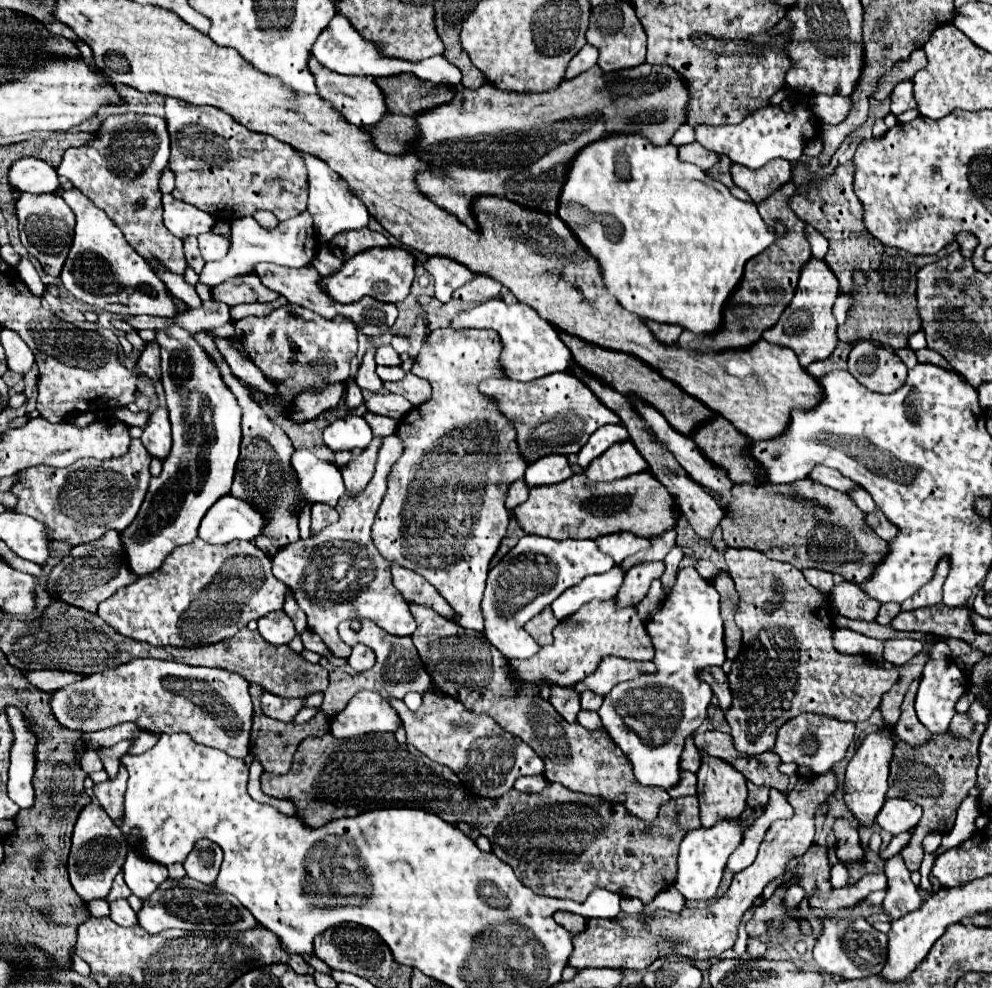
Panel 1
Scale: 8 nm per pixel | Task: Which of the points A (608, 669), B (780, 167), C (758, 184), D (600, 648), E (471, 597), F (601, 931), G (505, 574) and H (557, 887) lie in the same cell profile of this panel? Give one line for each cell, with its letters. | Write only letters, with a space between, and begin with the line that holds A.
A
B C
D
E
F
G
H

